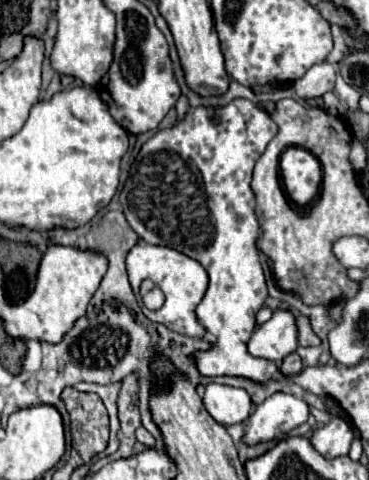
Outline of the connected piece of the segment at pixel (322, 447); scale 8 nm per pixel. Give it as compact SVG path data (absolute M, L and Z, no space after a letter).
M333 418L329 424L317 428L311 438L313 448L325 458L347 456L351 442L353 442L353 430L341 418Z

